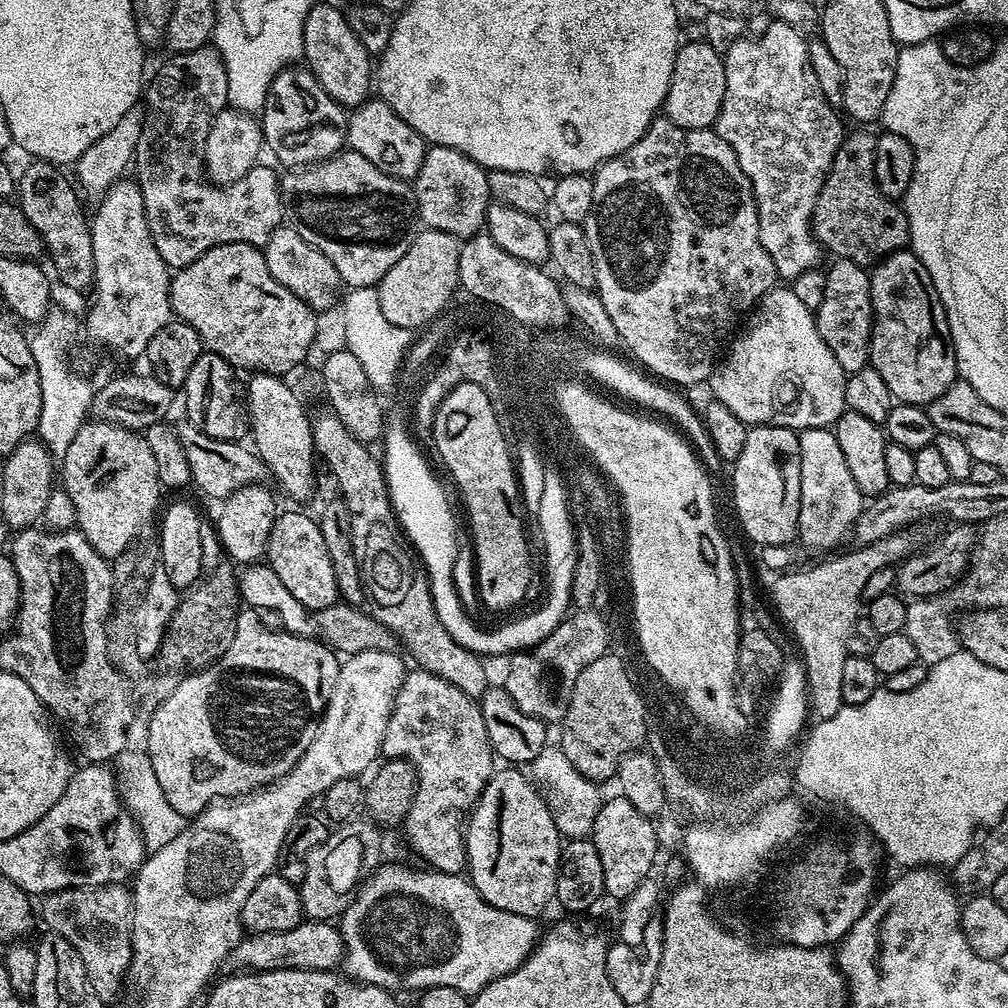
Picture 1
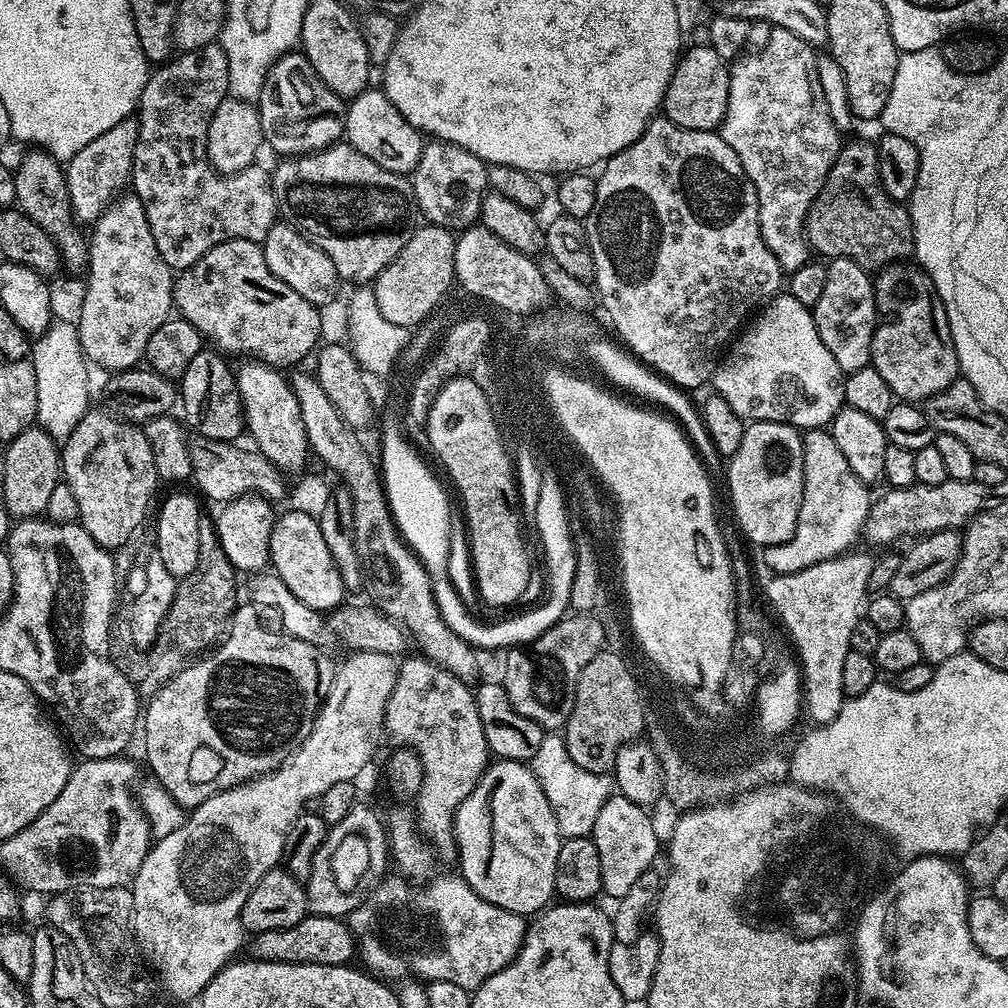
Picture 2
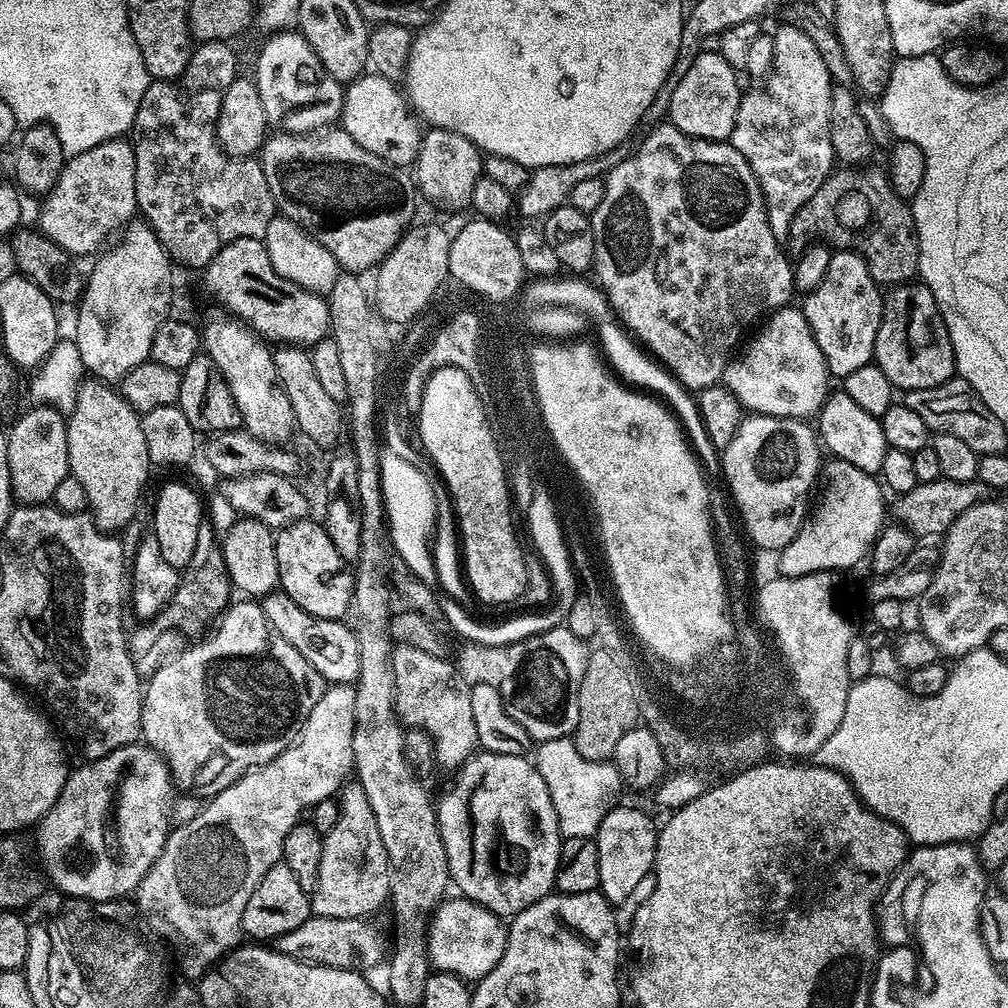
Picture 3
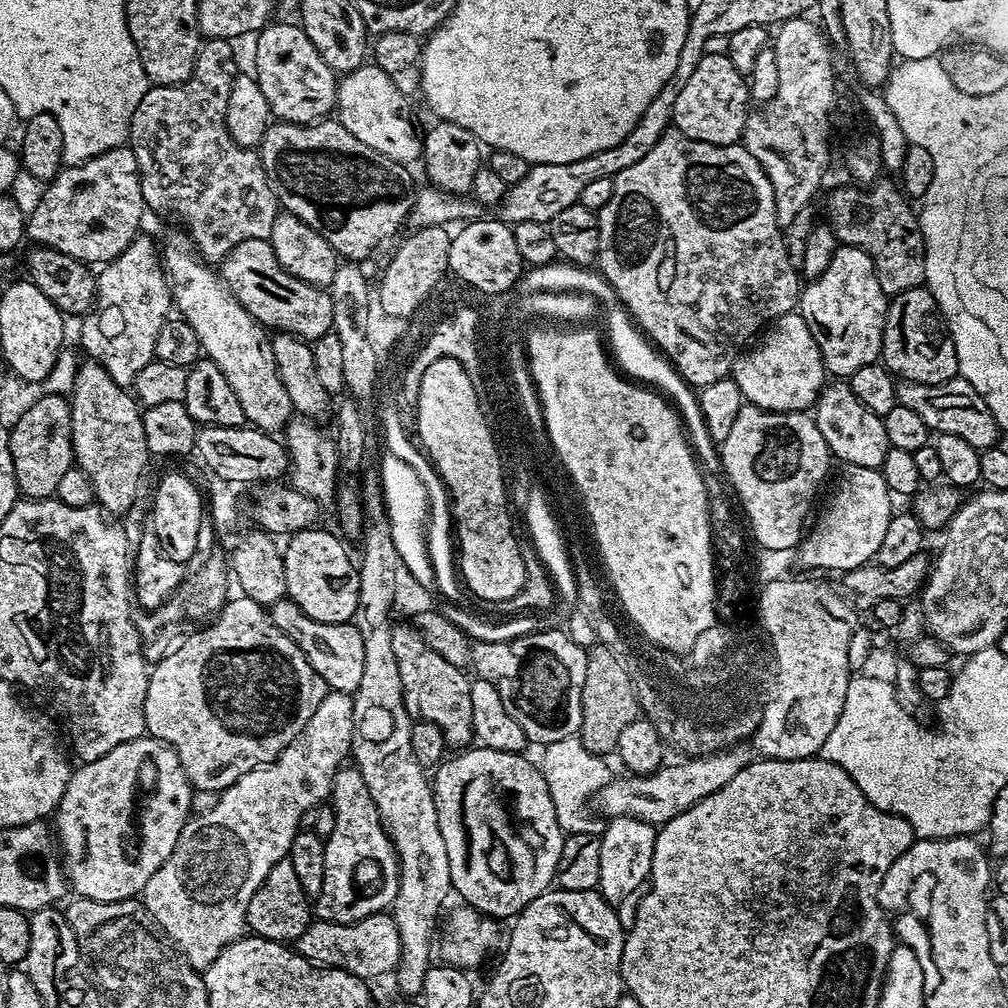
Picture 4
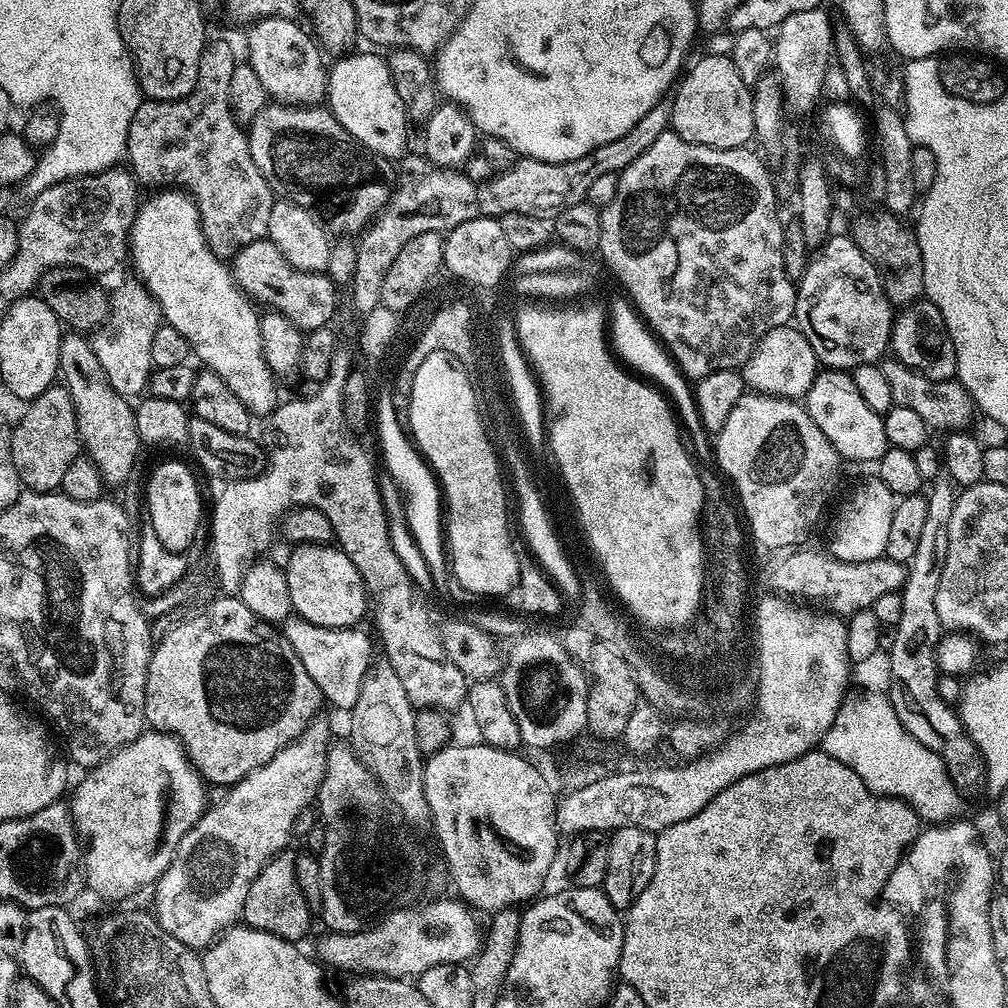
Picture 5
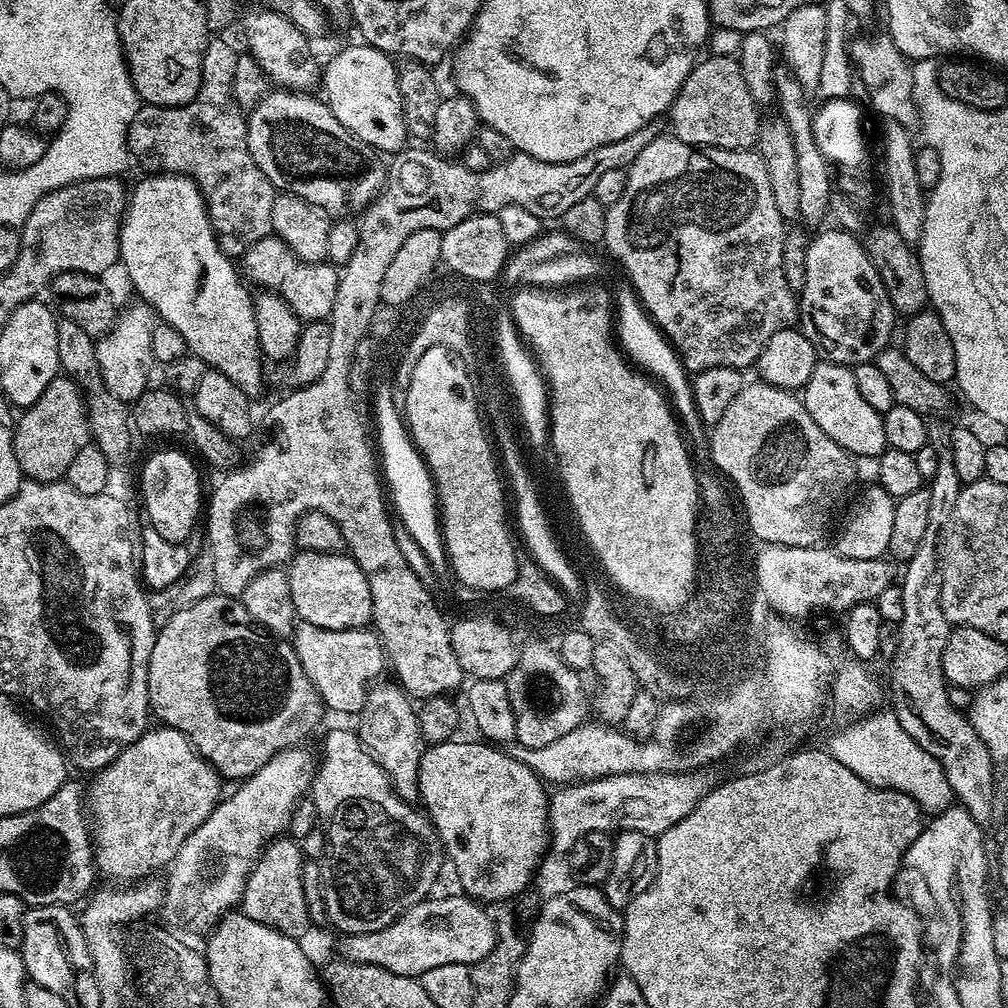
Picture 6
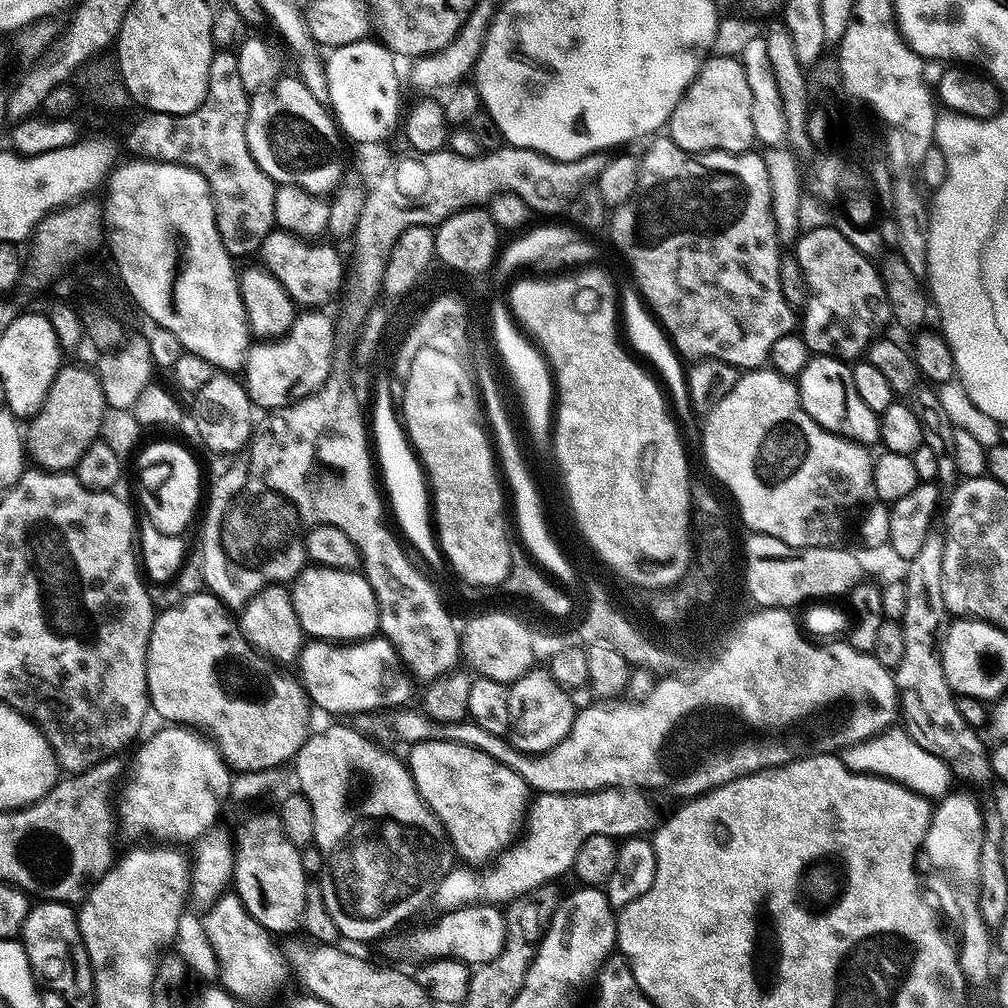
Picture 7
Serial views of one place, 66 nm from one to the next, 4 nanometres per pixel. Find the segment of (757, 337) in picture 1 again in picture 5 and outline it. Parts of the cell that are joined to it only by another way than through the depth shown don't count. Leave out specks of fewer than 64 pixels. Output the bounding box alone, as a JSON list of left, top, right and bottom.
[742,323,818,401]

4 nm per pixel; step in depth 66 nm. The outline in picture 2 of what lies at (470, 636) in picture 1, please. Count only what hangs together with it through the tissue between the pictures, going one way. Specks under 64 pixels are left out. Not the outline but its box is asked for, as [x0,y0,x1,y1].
[382,434,571,650]

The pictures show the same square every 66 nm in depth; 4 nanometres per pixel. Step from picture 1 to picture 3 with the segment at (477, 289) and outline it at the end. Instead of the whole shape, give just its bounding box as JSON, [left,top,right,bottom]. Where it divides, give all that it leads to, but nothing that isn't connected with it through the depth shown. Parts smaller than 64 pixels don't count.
[449,218,522,297]

